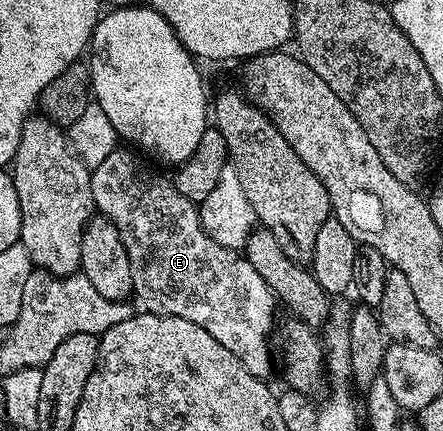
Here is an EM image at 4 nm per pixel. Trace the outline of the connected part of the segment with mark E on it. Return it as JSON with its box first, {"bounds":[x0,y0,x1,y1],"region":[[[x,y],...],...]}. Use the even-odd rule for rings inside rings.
{"bounds":[91,148,279,380],"region":[[[115,148],[107,156],[107,160],[103,160],[103,164],[95,167],[91,174],[91,192],[93,193],[93,205],[104,217],[110,218],[115,224],[115,228],[119,228],[119,236],[123,240],[123,248],[127,248],[127,260],[131,260],[131,280],[133,281],[133,294],[142,302],[144,309],[151,314],[170,314],[171,316],[179,316],[183,320],[191,320],[191,324],[199,324],[199,328],[203,328],[207,332],[211,332],[211,336],[215,336],[215,340],[219,340],[223,344],[223,348],[227,348],[227,352],[231,352],[241,363],[247,368],[247,372],[251,372],[256,378],[265,380],[270,376],[273,370],[273,358],[269,355],[269,342],[271,346],[271,335],[275,330],[275,321],[273,322],[273,313],[279,310],[279,303],[273,296],[273,289],[263,280],[263,276],[259,276],[259,272],[255,272],[255,268],[251,268],[251,264],[245,259],[244,253],[232,250],[231,248],[223,248],[223,244],[215,244],[215,240],[211,240],[211,236],[205,234],[205,229],[201,223],[201,212],[198,203],[187,200],[187,196],[183,196],[183,192],[179,192],[179,188],[174,186],[168,177],[160,178],[155,171],[149,166],[144,166],[138,155],[132,149]]]}

